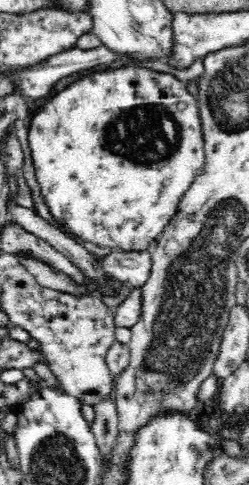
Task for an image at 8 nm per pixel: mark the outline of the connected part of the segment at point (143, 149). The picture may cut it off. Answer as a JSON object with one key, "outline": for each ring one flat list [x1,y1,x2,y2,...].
{"outline":[[137,65,113,66,104,72,95,72,73,82,64,90,53,96,33,117,28,120,28,142,32,151,32,161,41,186,41,194,47,200,47,206,54,218,74,235,85,242,108,245,115,250,146,250,152,248,151,241,166,229,172,216,176,213,180,200,191,185,200,176,205,166,206,155,204,133,200,117,200,108,194,93,194,84,186,84,171,73,154,71]]}

